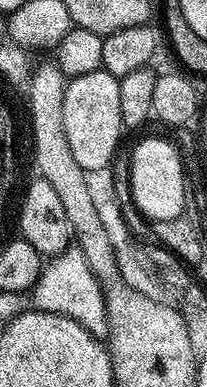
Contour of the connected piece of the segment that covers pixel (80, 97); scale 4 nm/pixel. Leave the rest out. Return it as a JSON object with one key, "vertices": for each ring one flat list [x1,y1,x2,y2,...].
{"vertices":[[98,70,95,72,85,72,81,75,74,75,72,79,65,85,65,97,63,98,63,130,67,134,67,146,71,146,71,155,75,157,75,162,79,162,79,166,83,166,86,172,99,171,110,167,113,155,117,152,117,143,121,140,121,132,123,133,123,125,121,123,121,111,119,110,119,79,112,76,110,72]]}

